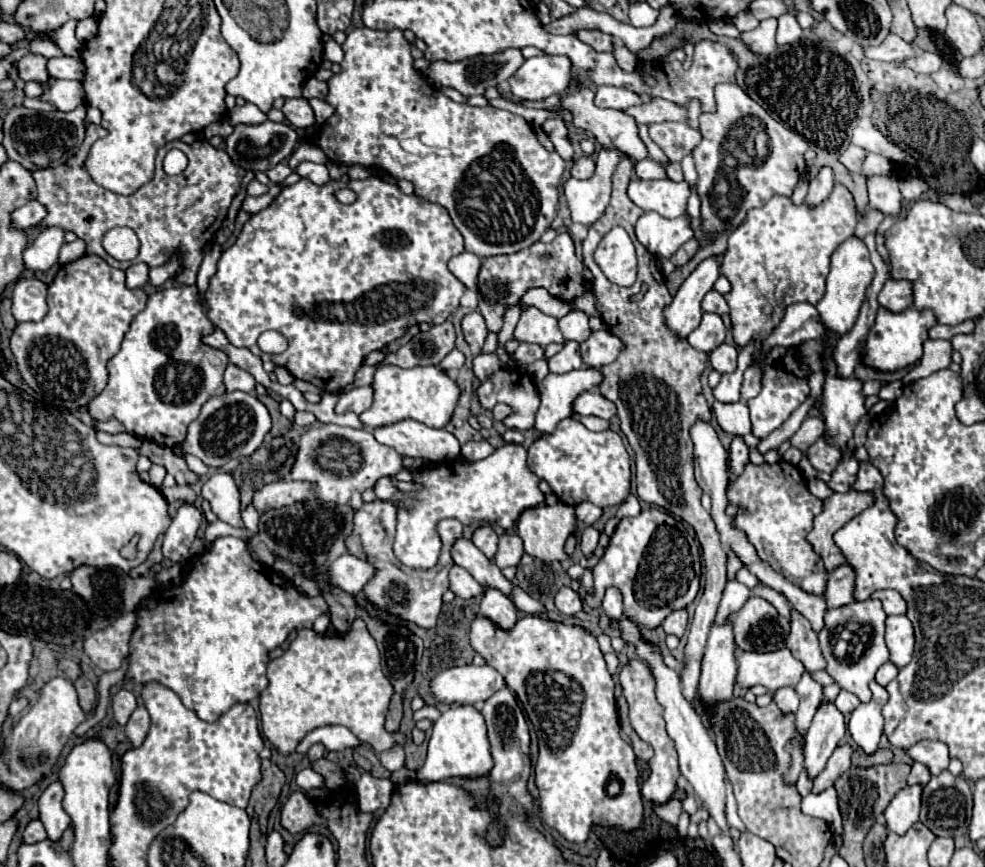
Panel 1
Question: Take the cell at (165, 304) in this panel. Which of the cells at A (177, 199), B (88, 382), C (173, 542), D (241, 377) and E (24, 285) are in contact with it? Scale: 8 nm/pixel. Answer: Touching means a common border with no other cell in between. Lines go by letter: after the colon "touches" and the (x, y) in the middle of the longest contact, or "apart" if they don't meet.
A: touches (185, 284)
B: touches (117, 352)
C: apart
D: touches (223, 377)
E: apart

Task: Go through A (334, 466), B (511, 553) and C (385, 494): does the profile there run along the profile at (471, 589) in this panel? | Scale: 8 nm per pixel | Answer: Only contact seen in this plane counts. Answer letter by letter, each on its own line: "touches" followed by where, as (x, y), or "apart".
A: apart
B: apart
C: apart

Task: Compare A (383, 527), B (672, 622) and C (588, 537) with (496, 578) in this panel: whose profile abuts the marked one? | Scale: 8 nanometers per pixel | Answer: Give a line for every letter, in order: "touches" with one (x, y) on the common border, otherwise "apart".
A: touches (451, 550)
B: apart
C: apart

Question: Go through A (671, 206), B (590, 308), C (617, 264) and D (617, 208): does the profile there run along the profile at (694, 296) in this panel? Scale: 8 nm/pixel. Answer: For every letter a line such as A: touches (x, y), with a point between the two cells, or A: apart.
A: apart
B: apart
C: apart
D: touches (665, 324)

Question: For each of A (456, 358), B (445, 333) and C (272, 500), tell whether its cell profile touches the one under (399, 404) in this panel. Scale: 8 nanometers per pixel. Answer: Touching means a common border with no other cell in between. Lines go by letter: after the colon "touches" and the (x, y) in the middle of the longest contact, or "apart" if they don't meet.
A: touches (446, 373)
B: touches (409, 368)
C: apart

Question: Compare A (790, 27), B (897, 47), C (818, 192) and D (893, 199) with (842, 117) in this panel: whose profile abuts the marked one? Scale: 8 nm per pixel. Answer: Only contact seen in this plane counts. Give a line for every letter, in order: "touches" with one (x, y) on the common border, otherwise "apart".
A: touches (790, 43)
B: apart
C: touches (832, 172)
D: touches (867, 192)

